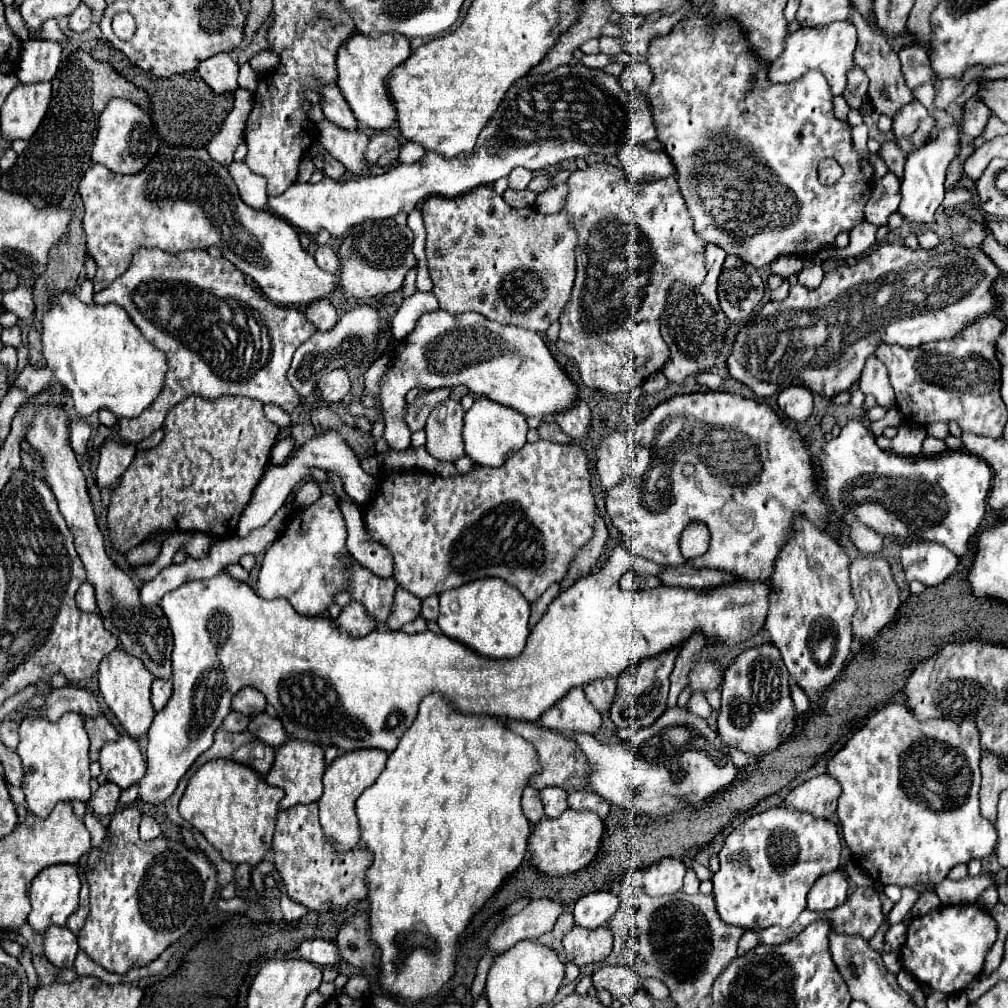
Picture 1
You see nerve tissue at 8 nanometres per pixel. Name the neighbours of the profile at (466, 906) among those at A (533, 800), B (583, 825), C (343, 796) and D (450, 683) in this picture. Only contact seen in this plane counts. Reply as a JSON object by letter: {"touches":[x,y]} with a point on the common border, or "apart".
{"A":{"touches":[522,808]},"B":{"touches":[526,841]},"C":{"touches":[361,793]},"D":{"touches":[452,703]}}

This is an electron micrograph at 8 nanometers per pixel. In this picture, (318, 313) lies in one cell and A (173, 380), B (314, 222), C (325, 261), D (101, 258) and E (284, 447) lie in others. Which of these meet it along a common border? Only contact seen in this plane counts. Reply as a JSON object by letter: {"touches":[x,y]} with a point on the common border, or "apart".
{"A":{"touches":[309,321]},"B":"apart","C":"apart","D":{"touches":[316,301]},"E":"apart"}

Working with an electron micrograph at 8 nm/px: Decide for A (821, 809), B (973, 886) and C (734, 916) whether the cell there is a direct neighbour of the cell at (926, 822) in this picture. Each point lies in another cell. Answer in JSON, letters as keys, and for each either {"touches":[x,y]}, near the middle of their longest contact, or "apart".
{"A":{"touches":[840,787]},"B":{"touches":[939,881]},"C":{"touches":[840,829]}}

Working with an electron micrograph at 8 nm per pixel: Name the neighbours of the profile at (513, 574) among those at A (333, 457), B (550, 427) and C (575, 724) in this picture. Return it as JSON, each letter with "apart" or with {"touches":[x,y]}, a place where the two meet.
{"A":{"touches":[372,492]},"B":{"touches":[556,441]},"C":"apart"}

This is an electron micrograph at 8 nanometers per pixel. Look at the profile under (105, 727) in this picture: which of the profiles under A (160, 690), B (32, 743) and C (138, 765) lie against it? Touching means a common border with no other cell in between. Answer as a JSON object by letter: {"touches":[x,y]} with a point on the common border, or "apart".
{"A":"apart","B":{"touches":[88,737]},"C":{"touches":[106,743]}}

